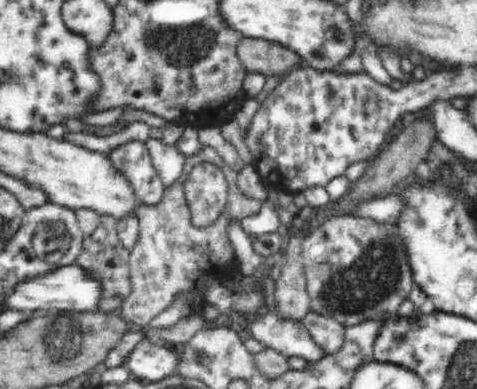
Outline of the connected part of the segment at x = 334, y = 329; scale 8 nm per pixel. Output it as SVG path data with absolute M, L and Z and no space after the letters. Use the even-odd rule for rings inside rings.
M309 310L301 322L325 354L337 352L344 343L346 328L333 317L321 316L320 313Z

